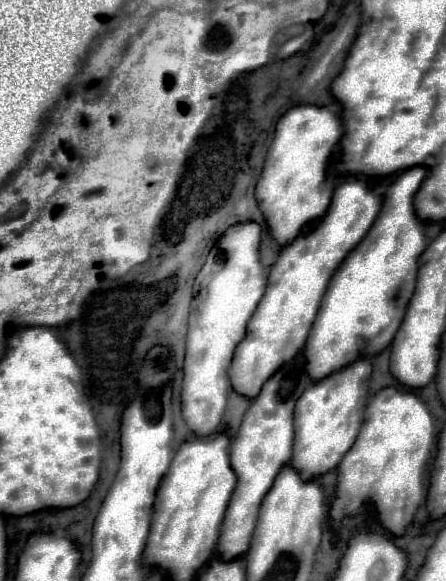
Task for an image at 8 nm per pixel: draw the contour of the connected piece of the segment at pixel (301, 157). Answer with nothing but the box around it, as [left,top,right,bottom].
[255,104,341,246]

